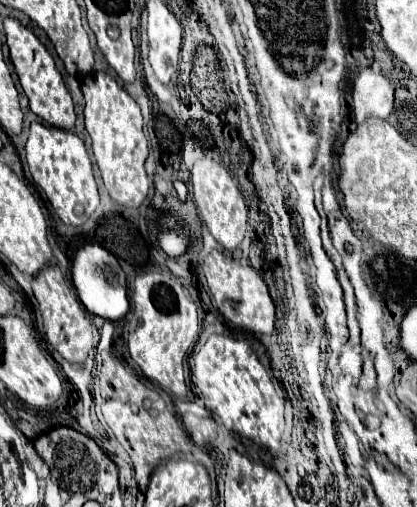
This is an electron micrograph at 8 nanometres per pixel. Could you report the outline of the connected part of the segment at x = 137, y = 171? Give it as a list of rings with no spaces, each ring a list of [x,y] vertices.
[[[107,73],[87,75],[83,81],[85,95],[85,129],[93,139],[93,155],[101,169],[103,183],[109,195],[125,205],[139,207],[149,191],[149,179],[145,173],[147,139],[143,135],[143,117],[139,105],[129,93]]]

